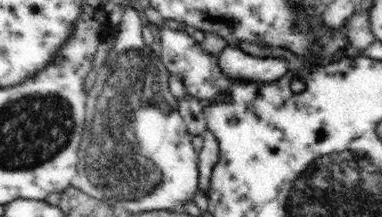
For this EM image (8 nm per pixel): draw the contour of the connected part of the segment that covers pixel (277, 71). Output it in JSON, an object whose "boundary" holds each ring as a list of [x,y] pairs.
{"boundary":[[[227,45],[218,54],[217,64],[229,78],[255,83],[277,82],[283,75],[291,74],[288,63],[280,58],[261,58],[247,55],[238,47]]]}

